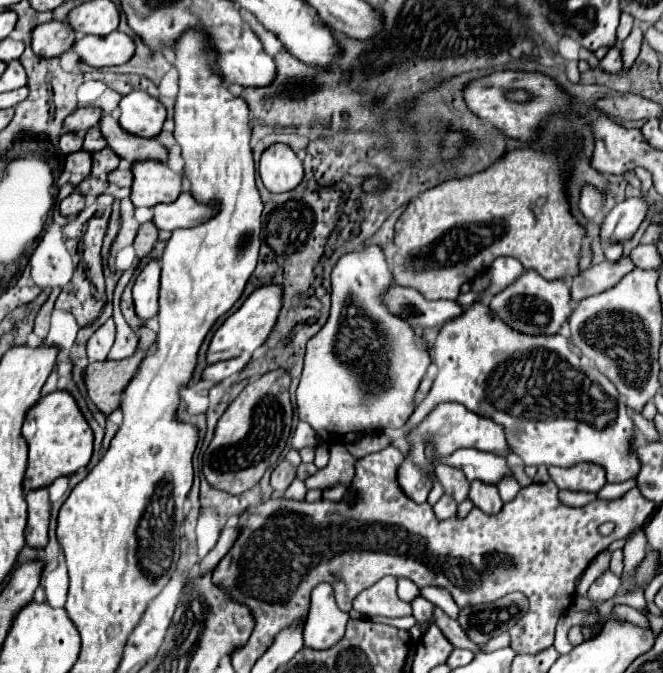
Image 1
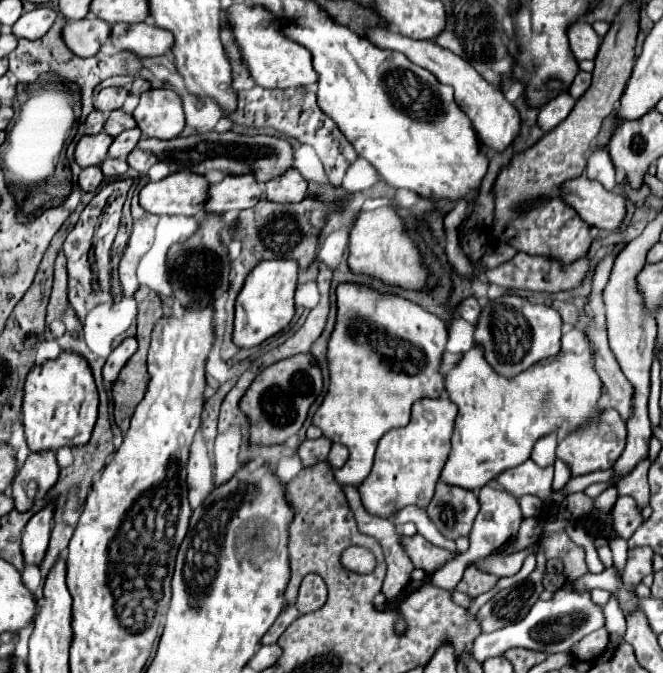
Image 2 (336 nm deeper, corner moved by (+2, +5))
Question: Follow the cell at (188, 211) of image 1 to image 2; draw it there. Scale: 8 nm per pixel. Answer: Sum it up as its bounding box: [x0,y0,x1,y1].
[204,173,264,213]

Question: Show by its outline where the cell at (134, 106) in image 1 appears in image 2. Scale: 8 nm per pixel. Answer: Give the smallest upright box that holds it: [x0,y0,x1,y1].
[134,89,184,139]

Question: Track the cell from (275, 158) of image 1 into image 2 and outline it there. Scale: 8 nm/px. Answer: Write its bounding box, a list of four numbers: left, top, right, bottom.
[266,169,308,203]

